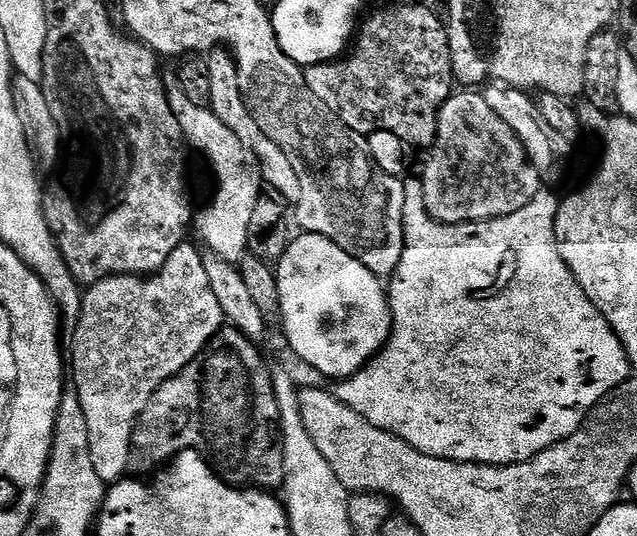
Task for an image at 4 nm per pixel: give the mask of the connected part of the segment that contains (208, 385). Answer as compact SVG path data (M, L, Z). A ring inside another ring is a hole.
M222 326L215 338L179 373L175 373L147 401L133 425L129 471L145 477L166 466L181 451L197 451L227 483L242 489L281 489L285 485L279 405L273 388L273 371L265 364L254 340L231 326Z

